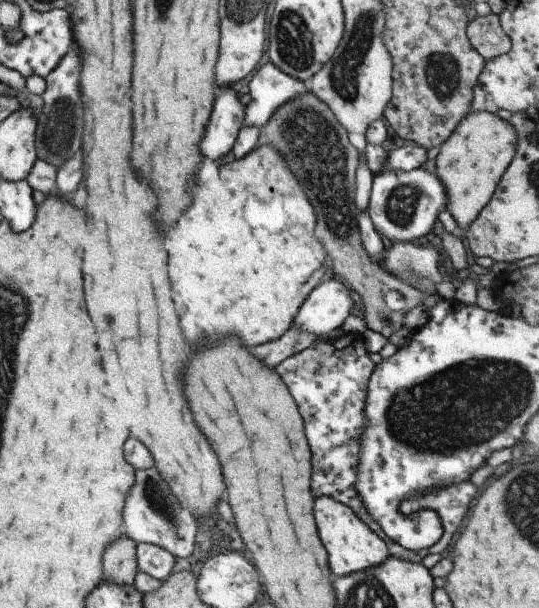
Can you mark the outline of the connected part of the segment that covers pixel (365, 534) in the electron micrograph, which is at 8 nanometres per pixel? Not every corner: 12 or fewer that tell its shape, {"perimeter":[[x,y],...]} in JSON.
{"perimeter":[[317,497],[320,538],[342,578],[391,553],[350,505]]}

